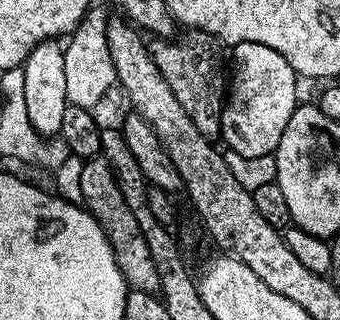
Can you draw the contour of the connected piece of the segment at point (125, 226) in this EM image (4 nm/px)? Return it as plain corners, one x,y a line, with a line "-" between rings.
101,156
86,159
82,163
83,168
79,172
77,186
82,196
81,199
86,209
101,224
110,246
114,250
114,256
118,267
121,268
122,277
126,279
132,289
158,293
160,291
160,276
155,262
149,253
149,246
145,243
144,234
141,232
137,218
129,204
125,203
121,190
117,187
115,173
109,168
108,162

